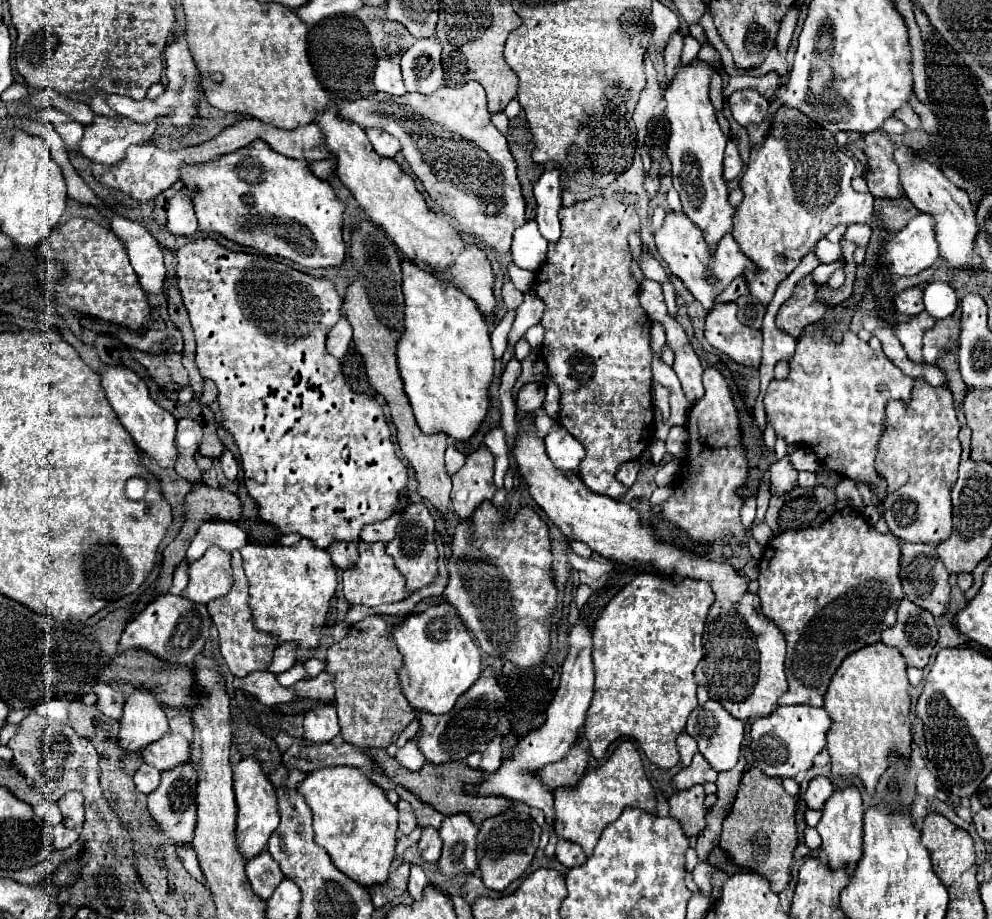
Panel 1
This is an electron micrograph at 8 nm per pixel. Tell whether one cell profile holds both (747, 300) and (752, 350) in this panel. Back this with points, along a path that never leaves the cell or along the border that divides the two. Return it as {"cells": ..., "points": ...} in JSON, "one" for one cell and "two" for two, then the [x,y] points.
{"cells":"two","points":[[736,302],[736,305],[738,306],[738,319],[745,326],[761,330]]}

